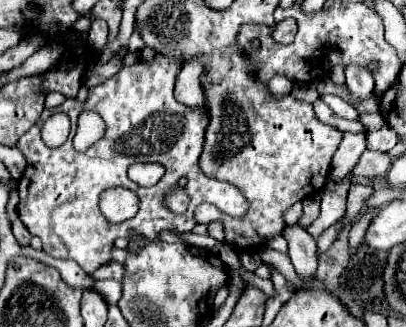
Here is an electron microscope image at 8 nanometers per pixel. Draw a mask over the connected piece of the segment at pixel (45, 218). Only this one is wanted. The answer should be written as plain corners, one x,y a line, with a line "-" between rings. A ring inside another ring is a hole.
156,53
152,59
140,59
134,65
120,69
104,83
92,87
88,93
88,101
78,103
76,99
66,99
60,107
64,109
62,113
72,119
72,133
62,147
50,149
46,143
42,143
40,135
44,121
54,111
44,111
40,121
20,137
16,147
24,153
28,167
24,171
24,177
20,179
20,183
24,185
18,185
18,215
26,229
42,239
42,249
48,255
56,259
72,259
86,273
92,273
110,259
112,241
116,237
128,237
130,229
138,231
148,239
156,239
162,229
178,229
188,233
194,227
192,213
200,203
210,203
230,217
244,217
248,213
248,201
238,187
226,181
198,177
196,159
200,157
204,145
208,109
204,105
202,109
192,111
192,107
174,99
174,85
182,65
184,61
180,57
-
152,63
156,67
152,67
-
86,109
96,111
104,119
106,137
92,145
86,153
76,153
72,147
76,117
-
138,161
162,163
166,167
164,177
154,187
138,187
126,175
128,165
-
180,177
188,177
188,187
184,191
188,193
190,203
184,215
174,215
166,207
166,193
178,187
-
108,187
126,187
138,193
140,211
130,221
112,225
102,217
98,209
98,195

